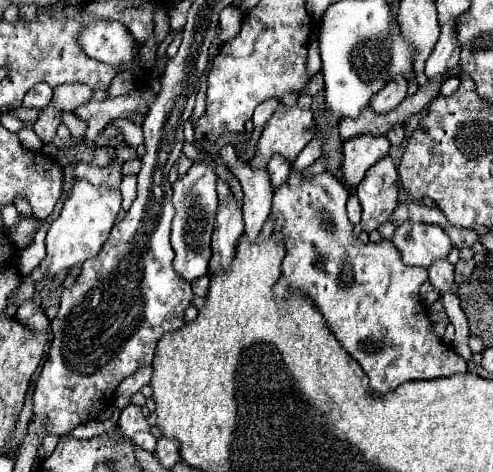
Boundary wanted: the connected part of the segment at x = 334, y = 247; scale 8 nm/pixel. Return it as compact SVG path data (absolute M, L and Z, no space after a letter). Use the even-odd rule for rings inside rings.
M292 169L288 179L280 187L276 187L272 207L272 215L276 215L274 231L284 237L288 251L282 263L282 277L274 287L276 299L284 299L286 287L300 289L304 295L308 295L322 311L326 325L332 329L340 345L360 363L374 391L386 393L406 381L430 381L468 373L466 361L448 345L442 345L442 339L438 339L438 335L434 333L432 321L428 319L428 313L420 303L418 289L428 279L428 271L402 265L398 251L388 239L364 245L354 235L354 225L346 215L348 197L348 189L330 173L304 179L302 171Z

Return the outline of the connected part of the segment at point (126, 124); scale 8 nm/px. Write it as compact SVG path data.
M116 119L112 125L116 125L120 131L124 131L124 141L128 147L136 147L142 143L142 129L136 127L132 121L128 119Z

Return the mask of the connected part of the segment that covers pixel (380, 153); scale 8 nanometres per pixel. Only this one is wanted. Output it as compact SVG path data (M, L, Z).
M354 137L354 141L346 141L342 147L342 183L348 189L354 189L364 173L390 151L390 143L386 137Z

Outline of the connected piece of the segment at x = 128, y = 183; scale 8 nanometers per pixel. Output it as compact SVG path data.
M130 175L130 177L124 177L122 183L120 183L120 193L122 193L122 209L128 211L130 205L134 203L136 199L136 175Z

